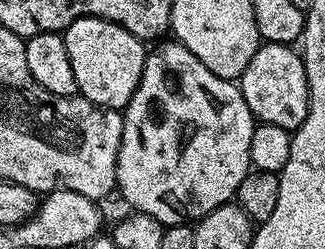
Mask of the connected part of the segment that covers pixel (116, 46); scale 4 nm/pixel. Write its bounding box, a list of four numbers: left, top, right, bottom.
[62,16,145,109]

